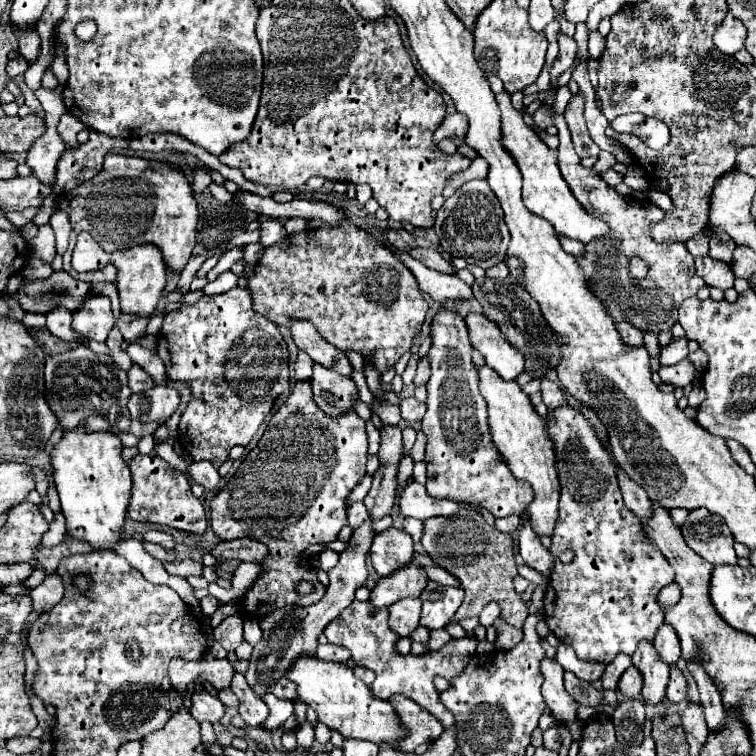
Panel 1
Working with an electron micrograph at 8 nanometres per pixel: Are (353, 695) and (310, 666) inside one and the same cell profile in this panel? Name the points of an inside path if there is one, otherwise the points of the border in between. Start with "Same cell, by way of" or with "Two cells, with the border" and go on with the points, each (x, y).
Same cell, by way of (331, 680)

